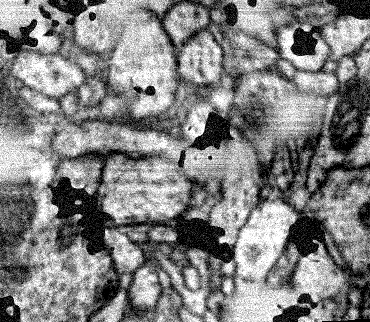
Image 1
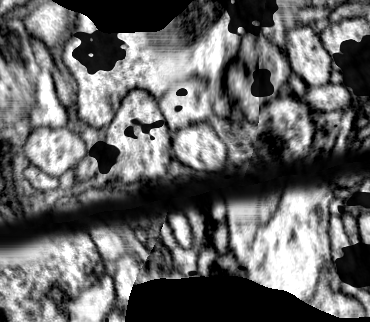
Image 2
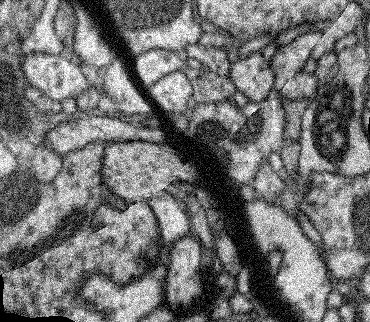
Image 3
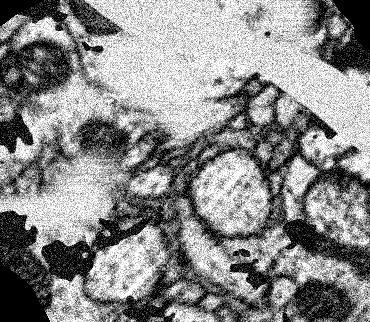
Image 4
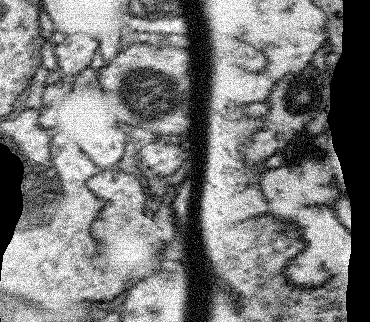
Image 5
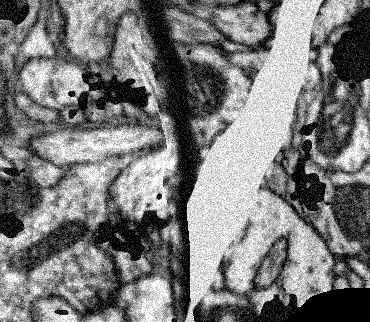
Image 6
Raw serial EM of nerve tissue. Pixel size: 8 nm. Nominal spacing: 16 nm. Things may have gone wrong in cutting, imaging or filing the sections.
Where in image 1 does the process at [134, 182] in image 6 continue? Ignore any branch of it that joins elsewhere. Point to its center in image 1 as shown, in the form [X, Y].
[140, 192]

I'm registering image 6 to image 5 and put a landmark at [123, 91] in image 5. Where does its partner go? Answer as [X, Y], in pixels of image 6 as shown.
[192, 66]

